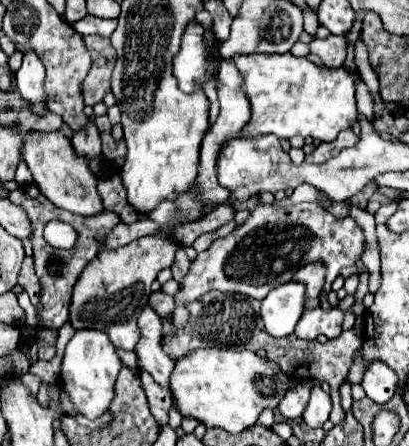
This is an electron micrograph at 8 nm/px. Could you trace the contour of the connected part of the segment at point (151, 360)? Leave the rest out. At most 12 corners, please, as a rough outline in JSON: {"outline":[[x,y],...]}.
{"outline":[[146,307],[138,317],[138,367],[170,393],[176,361],[160,347],[162,323]]}

